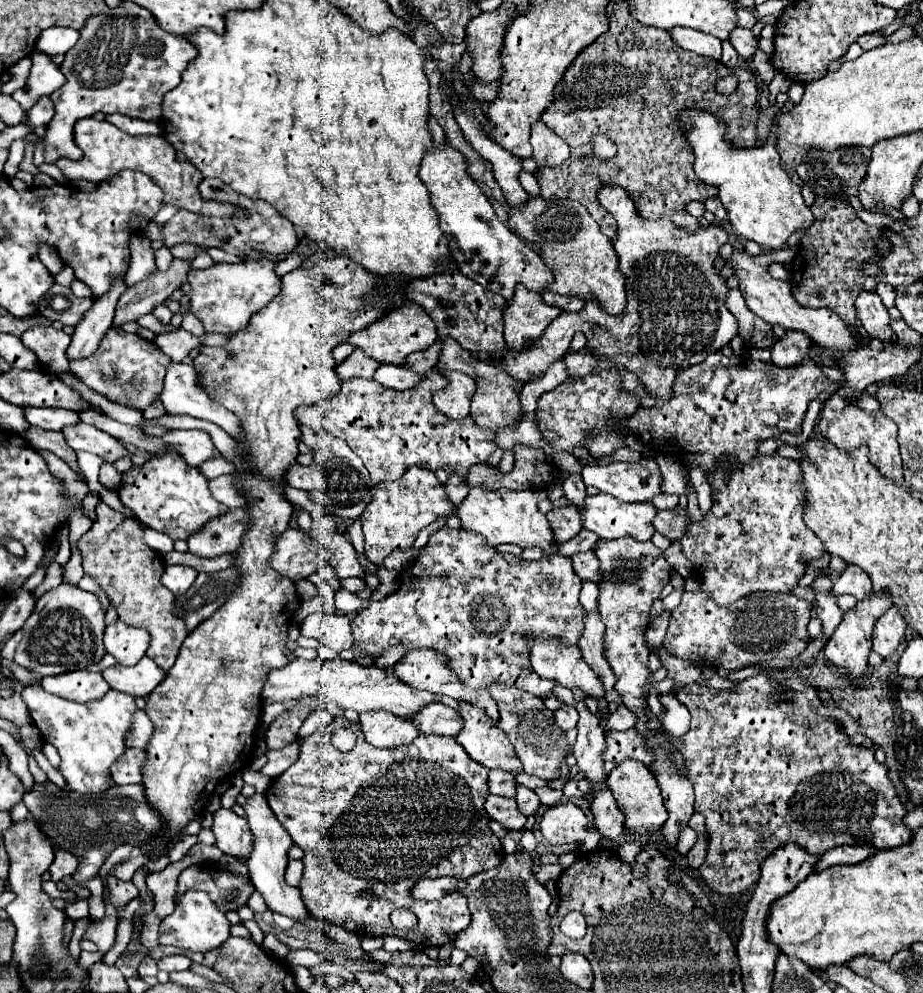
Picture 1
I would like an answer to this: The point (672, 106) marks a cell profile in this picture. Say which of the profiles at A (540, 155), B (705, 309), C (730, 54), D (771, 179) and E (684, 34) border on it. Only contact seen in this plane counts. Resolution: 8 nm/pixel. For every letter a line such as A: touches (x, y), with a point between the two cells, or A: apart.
A: touches (562, 139)
B: touches (636, 211)
C: touches (727, 66)
D: touches (692, 148)
E: touches (690, 50)

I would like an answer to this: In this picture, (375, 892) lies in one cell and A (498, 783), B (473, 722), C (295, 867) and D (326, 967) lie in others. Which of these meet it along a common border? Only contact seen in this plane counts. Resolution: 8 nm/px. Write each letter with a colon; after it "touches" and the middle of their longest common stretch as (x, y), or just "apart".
A: touches (487, 783)
B: touches (469, 755)
C: touches (302, 872)
D: apart

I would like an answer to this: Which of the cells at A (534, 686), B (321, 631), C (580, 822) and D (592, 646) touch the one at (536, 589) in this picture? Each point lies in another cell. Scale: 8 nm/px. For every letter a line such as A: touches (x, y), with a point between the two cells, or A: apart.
A: touches (520, 675)
B: touches (351, 633)
C: apart
D: touches (582, 628)

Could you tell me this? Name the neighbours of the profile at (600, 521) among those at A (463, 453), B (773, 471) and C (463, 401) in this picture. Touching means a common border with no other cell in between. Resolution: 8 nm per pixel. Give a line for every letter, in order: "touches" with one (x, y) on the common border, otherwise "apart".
A: apart
B: touches (653, 523)
C: apart

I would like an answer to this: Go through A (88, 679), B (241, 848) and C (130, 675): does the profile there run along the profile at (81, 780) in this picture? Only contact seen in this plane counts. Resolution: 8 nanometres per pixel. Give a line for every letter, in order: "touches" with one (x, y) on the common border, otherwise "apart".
A: touches (72, 700)
B: apart
C: touches (123, 692)

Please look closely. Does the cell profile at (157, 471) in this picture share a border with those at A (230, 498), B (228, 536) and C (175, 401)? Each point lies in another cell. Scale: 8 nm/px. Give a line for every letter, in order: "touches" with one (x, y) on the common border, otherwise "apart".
A: touches (214, 498)
B: touches (207, 523)
C: apart

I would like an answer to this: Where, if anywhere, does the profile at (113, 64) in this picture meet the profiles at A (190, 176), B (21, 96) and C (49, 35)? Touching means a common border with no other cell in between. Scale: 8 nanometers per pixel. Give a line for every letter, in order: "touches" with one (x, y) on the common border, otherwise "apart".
A: touches (76, 143)
B: touches (62, 84)
C: touches (74, 44)

